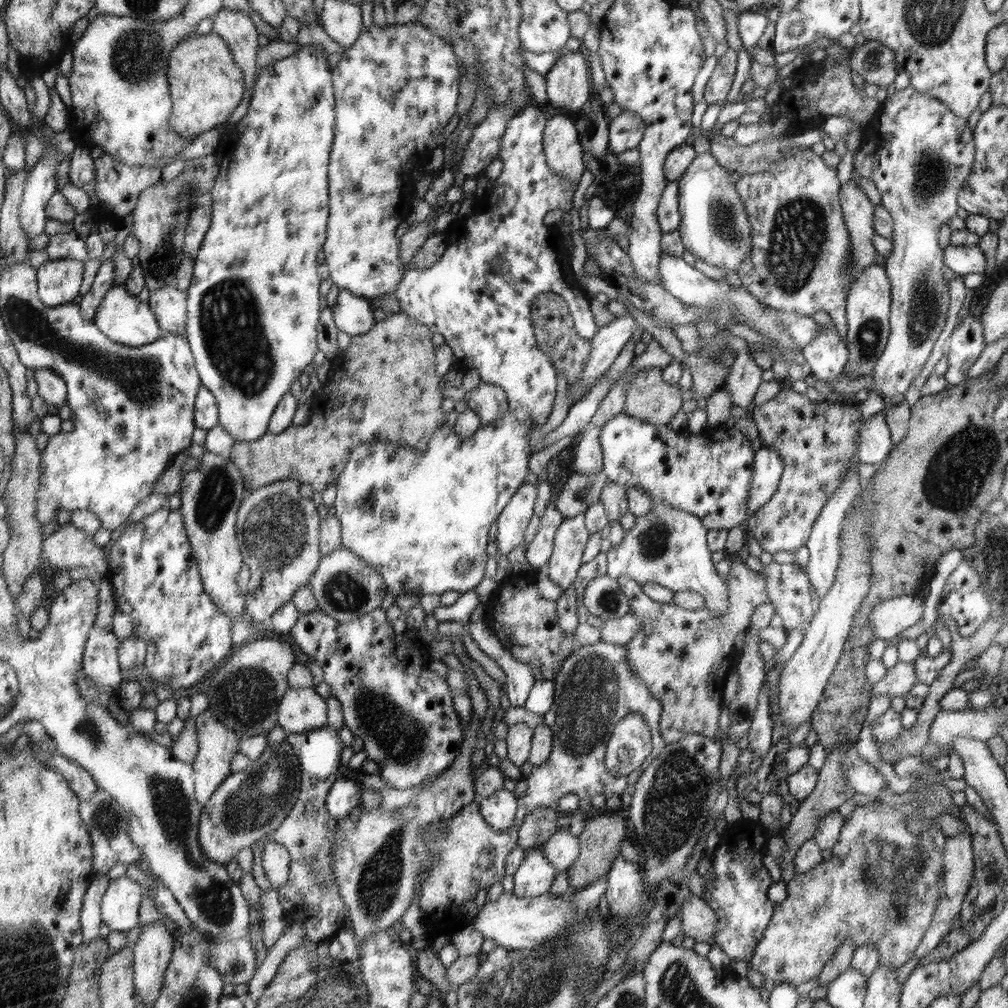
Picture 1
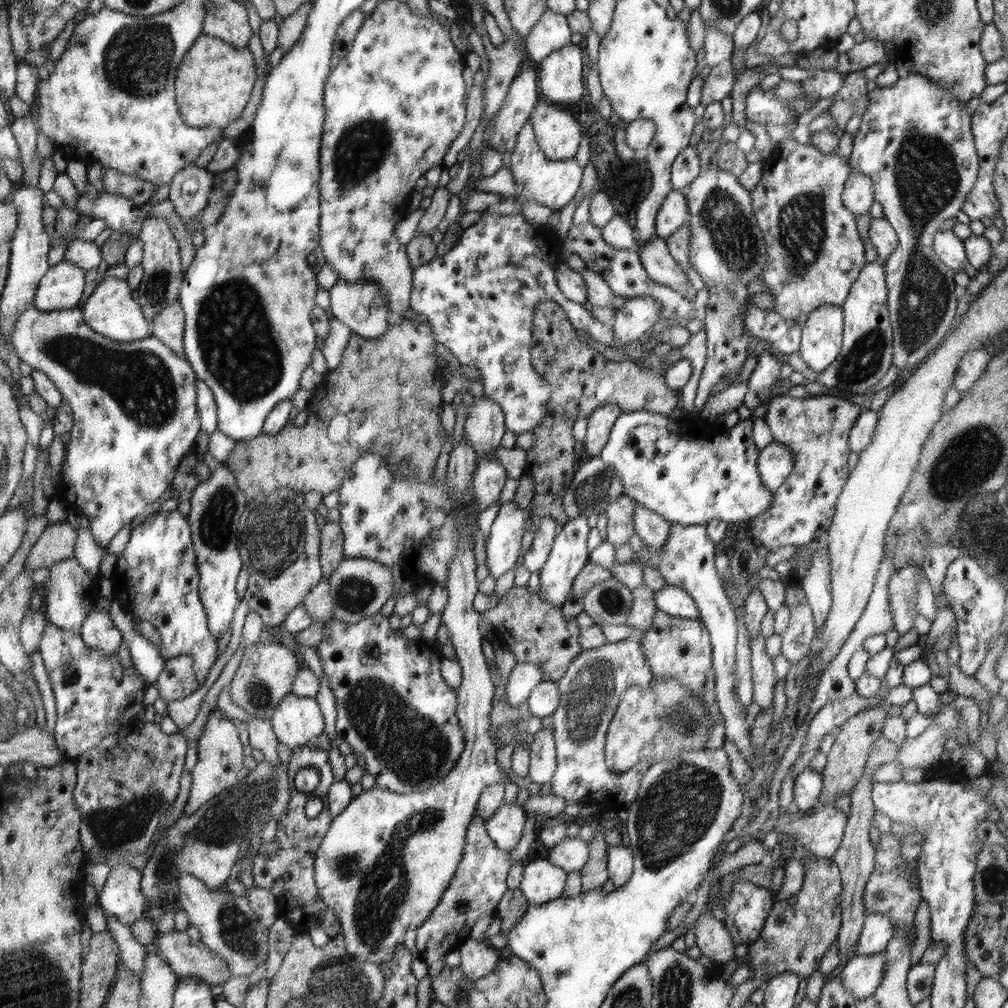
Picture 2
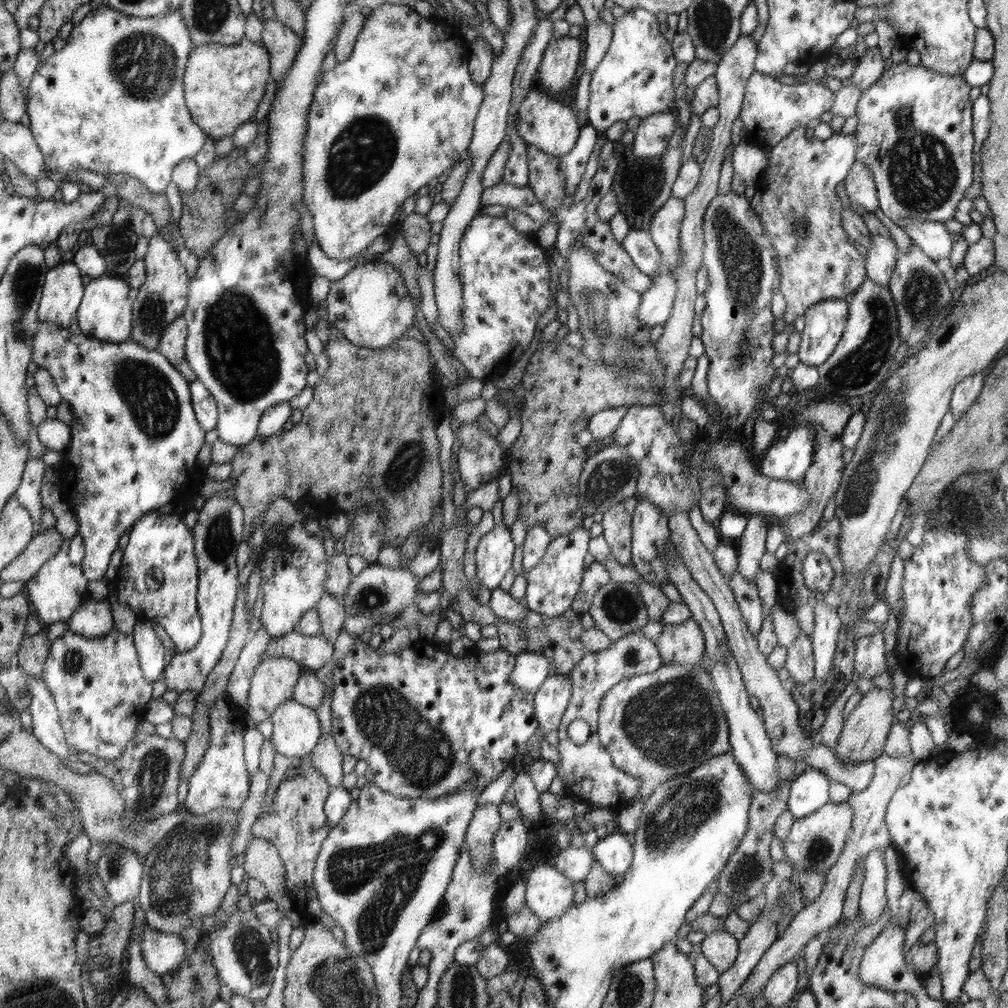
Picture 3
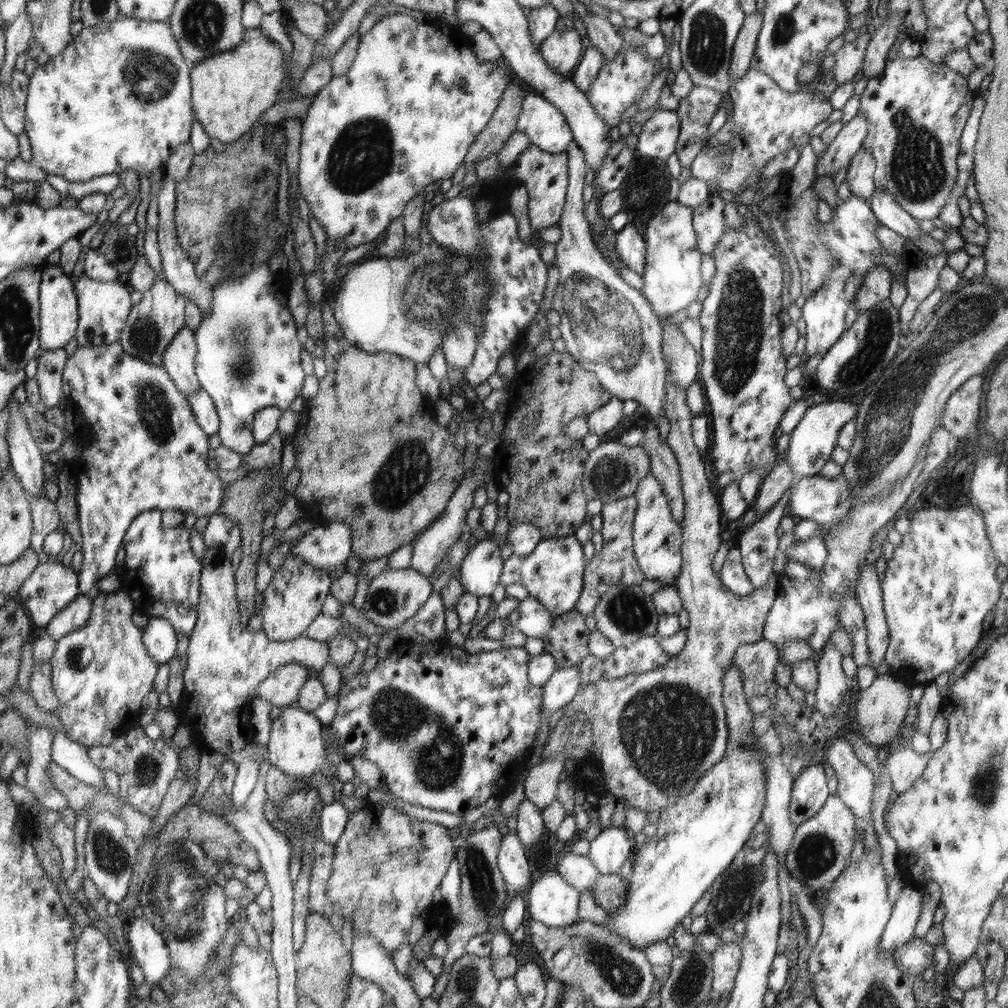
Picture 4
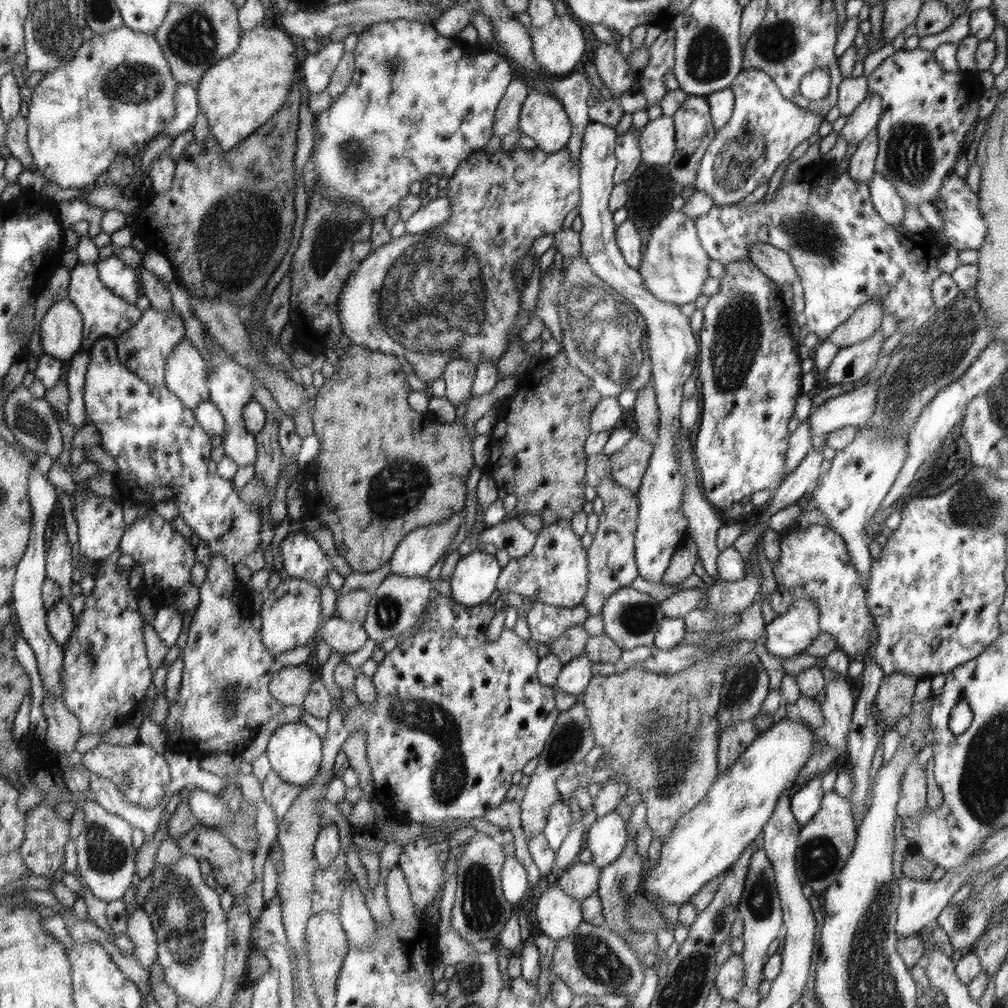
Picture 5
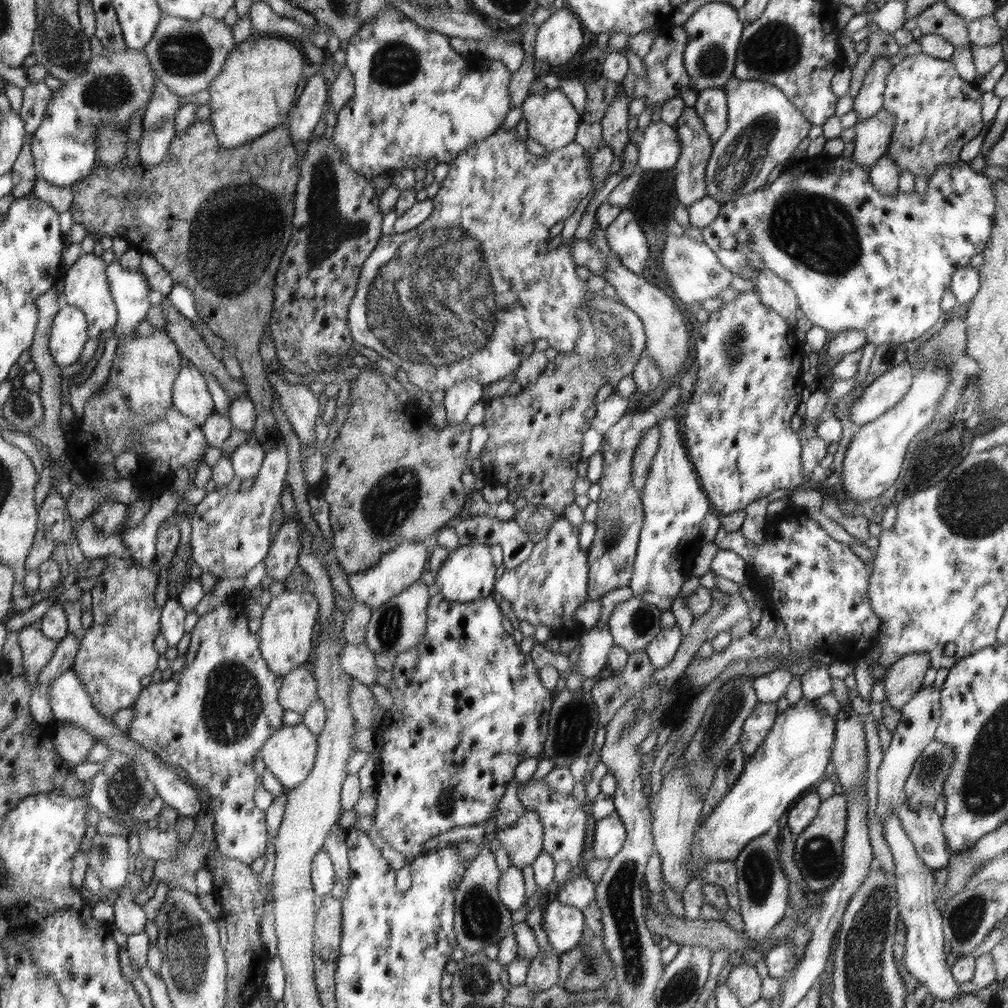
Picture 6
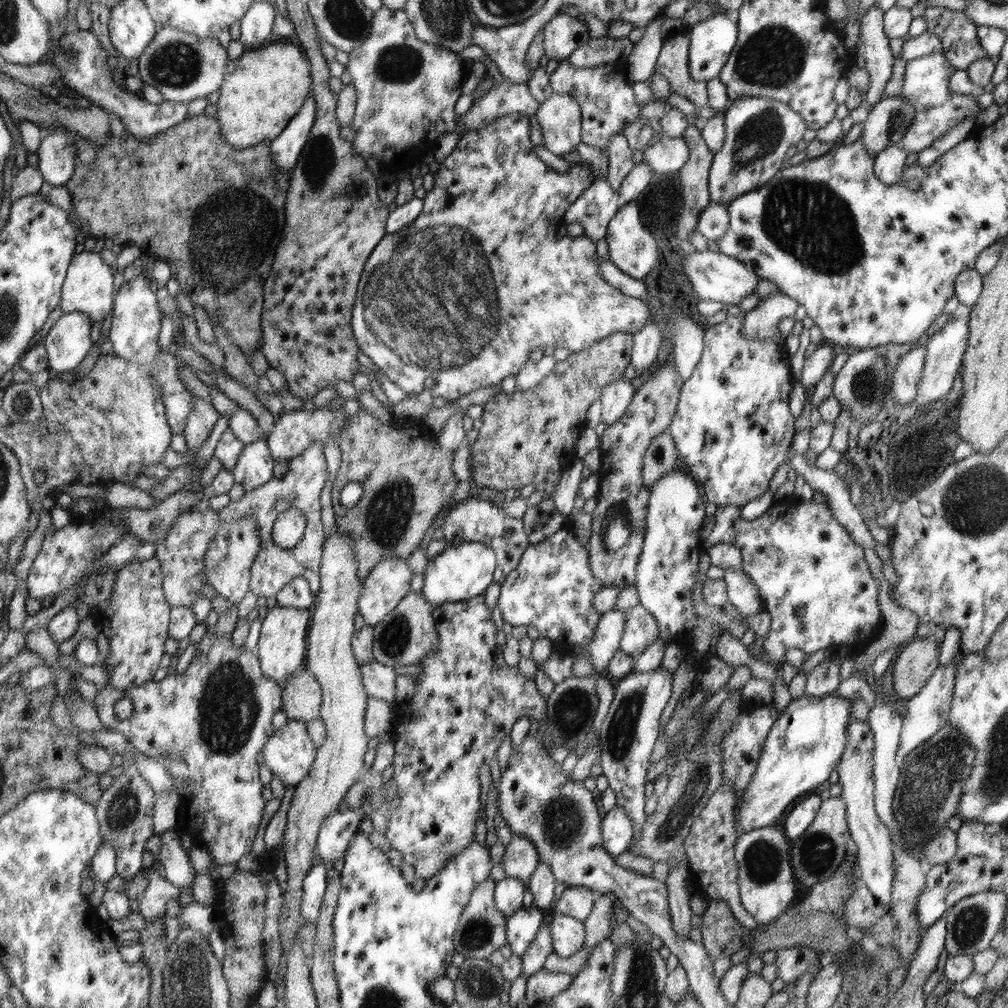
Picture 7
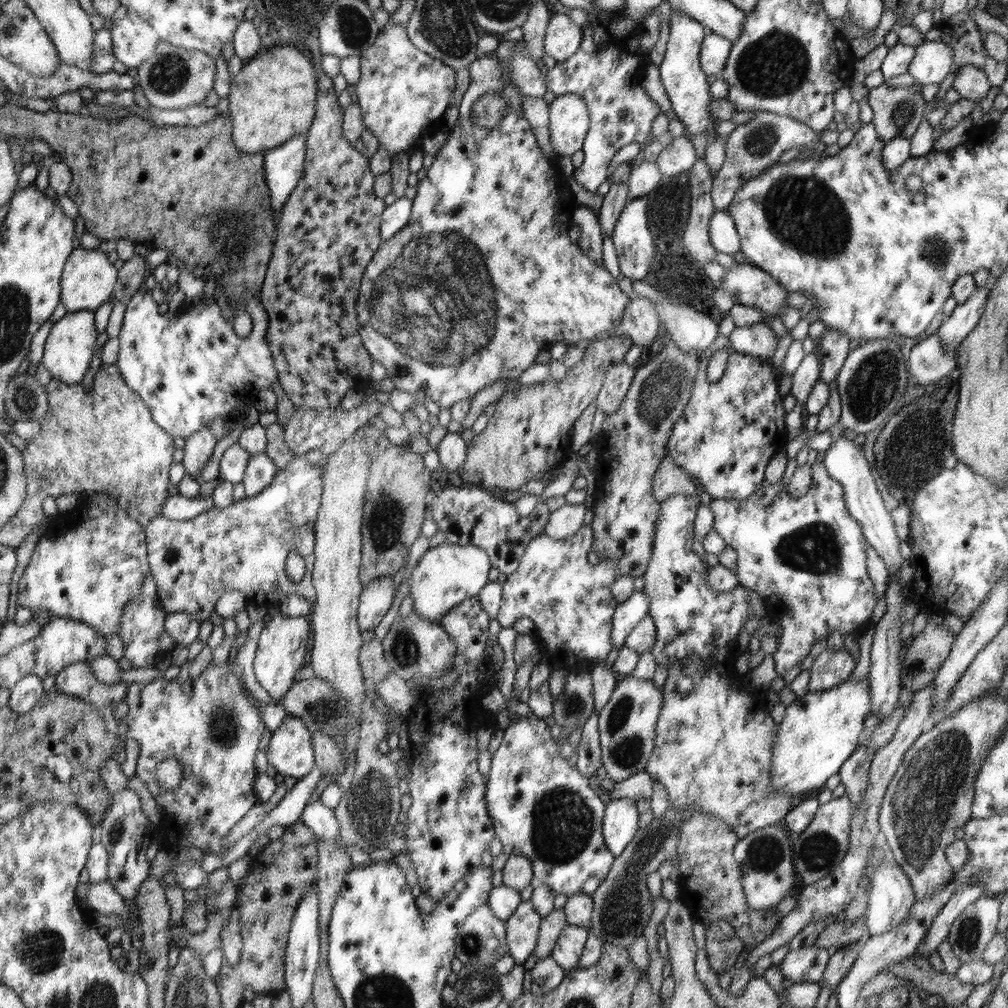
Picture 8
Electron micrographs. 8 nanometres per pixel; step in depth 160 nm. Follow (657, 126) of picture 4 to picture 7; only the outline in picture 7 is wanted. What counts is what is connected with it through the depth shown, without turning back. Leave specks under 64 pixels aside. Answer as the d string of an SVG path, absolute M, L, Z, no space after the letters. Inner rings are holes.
M654 137L643 152L643 160L656 174L676 173L688 162L689 148L682 137Z

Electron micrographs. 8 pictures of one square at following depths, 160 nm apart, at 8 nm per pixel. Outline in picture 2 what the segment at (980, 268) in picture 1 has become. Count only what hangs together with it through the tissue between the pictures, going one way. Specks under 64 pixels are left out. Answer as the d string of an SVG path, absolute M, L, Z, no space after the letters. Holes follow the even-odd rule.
M940 228L933 238L934 252L941 261L954 272L964 270L967 256L963 240L960 240L950 229Z

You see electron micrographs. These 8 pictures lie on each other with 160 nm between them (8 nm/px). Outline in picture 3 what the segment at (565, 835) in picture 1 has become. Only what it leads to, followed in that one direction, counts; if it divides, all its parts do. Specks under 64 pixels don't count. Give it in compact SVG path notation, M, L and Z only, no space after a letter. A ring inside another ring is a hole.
M570 846L560 850L555 859L555 867L576 883L588 876L594 861L590 848Z

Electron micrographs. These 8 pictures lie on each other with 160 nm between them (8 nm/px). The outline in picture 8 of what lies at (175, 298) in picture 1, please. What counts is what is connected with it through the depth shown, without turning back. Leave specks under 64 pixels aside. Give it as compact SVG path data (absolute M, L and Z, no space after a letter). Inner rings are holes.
M210 425L185 438L184 457L182 464L185 468L185 476L196 479L201 468L212 458L214 446L218 440L212 433Z

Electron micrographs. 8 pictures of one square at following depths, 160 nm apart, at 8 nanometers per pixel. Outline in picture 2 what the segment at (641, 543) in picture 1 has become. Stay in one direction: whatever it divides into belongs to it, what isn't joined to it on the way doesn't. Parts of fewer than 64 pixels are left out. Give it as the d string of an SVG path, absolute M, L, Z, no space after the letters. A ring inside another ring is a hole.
M670 523L668 539L662 547L650 549L642 546L640 552L634 552L630 564L645 564L660 572L668 586L682 588L695 602L699 610L700 622L708 629L712 646L712 669L714 669L715 701L724 719L725 738L736 744L741 756L751 766L760 758L760 753L752 746L752 726L747 721L747 712L736 696L734 675L734 658L737 645L737 616L724 593L722 580L715 566L716 545L710 540L704 525L680 525Z

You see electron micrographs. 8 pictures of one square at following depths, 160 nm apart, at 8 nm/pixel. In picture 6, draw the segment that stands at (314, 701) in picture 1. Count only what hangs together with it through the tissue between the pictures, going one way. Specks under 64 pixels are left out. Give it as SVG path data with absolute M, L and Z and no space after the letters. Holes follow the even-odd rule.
M303 722L297 725L286 725L275 731L264 748L261 748L262 760L268 769L282 783L284 790L291 791L311 774L318 756L318 735L313 733Z

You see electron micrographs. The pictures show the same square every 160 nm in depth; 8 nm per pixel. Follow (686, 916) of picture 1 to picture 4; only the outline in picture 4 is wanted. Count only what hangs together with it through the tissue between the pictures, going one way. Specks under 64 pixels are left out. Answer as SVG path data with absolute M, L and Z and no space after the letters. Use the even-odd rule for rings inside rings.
M724 942L712 953L713 981L711 988L717 997L729 997L735 985L735 978L741 963L742 949L739 943Z

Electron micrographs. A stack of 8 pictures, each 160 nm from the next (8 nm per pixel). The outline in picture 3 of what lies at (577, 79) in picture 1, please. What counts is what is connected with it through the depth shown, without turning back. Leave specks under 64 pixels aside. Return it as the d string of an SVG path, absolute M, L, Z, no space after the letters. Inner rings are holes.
M582 37L556 38L548 44L542 65L538 68L538 78L546 92L552 96L563 96L574 86L574 78L580 67L584 41Z

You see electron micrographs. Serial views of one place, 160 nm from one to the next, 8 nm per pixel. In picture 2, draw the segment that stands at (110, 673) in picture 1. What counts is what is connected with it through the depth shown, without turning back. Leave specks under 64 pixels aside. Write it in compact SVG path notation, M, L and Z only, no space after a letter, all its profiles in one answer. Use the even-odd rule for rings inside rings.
M108 610L90 612L83 620L79 635L92 649L104 653L104 656L119 652L123 641L123 633L111 619Z

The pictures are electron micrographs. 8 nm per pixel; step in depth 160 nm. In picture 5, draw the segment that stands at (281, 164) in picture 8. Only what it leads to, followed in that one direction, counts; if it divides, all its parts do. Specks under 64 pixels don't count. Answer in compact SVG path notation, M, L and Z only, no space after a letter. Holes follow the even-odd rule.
M332 40L327 46L321 46L320 51L314 54L306 53L300 69L304 75L304 86L313 93L327 90L332 74L344 54L344 41Z

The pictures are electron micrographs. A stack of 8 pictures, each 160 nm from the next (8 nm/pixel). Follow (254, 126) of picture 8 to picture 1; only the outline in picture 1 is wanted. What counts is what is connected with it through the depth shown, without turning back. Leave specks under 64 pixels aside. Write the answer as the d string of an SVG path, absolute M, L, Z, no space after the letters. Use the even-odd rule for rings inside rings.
M215 33L206 36L192 34L176 45L167 63L167 80L170 82L171 98L174 102L174 111L170 117L171 127L189 139L226 123L247 93L243 70L236 65L234 54L227 42Z

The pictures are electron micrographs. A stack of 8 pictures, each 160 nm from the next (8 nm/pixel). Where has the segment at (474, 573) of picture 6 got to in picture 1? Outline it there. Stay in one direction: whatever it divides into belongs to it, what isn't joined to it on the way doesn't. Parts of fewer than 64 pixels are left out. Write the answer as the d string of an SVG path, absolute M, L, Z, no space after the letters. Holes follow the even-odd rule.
M524 483L503 508L503 513L496 520L497 529L494 531L494 540L500 555L507 556L516 546L524 542L526 526L534 517L532 514L534 502L536 502L536 486Z

